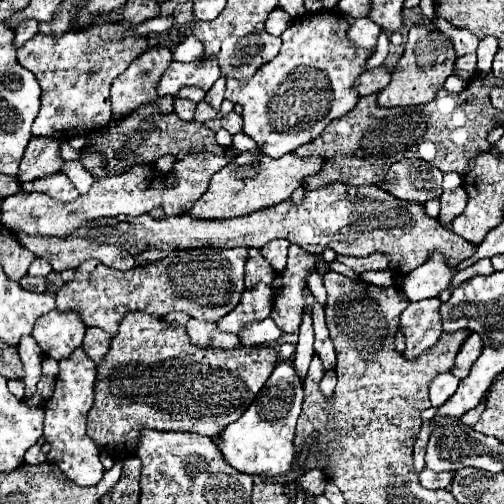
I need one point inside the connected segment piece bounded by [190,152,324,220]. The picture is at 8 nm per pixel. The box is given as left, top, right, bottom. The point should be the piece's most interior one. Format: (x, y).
(252, 182)

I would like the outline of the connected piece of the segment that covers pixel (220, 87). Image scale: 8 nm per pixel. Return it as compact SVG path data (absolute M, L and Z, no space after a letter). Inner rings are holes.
M218 78L216 84L206 92L204 102L208 102L214 110L220 110L220 104L224 100L224 90L226 90L226 78Z

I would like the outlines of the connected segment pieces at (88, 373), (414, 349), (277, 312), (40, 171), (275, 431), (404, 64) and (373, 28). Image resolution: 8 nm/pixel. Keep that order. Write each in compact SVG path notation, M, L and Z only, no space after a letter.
M76 348L68 360L60 360L60 374L56 380L56 390L52 398L44 402L44 436L52 444L48 452L48 460L58 464L60 470L78 486L94 486L100 482L104 468L100 462L100 448L86 434L86 416L94 404L94 380L96 380L96 364L86 356L82 348Z
M428 298L420 302L410 302L410 306L400 316L400 330L406 336L406 352L408 360L420 356L428 350L442 334L440 326L440 300Z
M290 246L288 264L276 274L272 284L274 304L270 318L282 332L298 332L304 312L304 288L308 274L316 268L316 254L308 254L300 246Z
M32 138L20 162L20 172L18 172L20 182L28 182L28 180L36 180L36 178L60 172L62 158L58 150L60 150L58 140Z
M276 364L272 376L250 404L250 408L240 416L238 422L230 424L220 436L216 436L216 446L220 448L224 460L244 474L260 474L264 478L280 478L290 472L294 458L294 430L302 412L304 388L302 378L292 364Z
M414 24L408 34L406 50L392 72L390 84L380 92L378 104L384 108L426 104L436 96L436 92L444 86L444 80L454 72L454 62L454 44L438 28L432 28L428 24Z
M369 17L358 18L348 30L348 38L356 46L372 50L372 48L376 48L376 38L380 32L382 32L382 28L376 22L372 22Z

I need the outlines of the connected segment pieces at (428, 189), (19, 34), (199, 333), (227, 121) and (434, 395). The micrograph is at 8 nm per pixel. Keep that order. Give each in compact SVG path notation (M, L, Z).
M400 160L390 166L382 190L406 202L426 204L442 196L442 172L424 160Z
M24 20L16 26L16 38L14 38L14 46L22 46L24 42L28 42L34 34L38 32L38 22L36 20Z
M190 320L186 324L188 336L192 344L196 346L216 346L216 348L234 348L240 344L236 334L230 332L220 332L216 328L216 322L200 322L200 320Z
M230 112L230 114L222 116L222 128L226 128L230 134L242 132L242 116L236 114L236 112Z
M452 372L438 374L436 380L430 384L429 398L433 407L439 408L456 392L458 388L458 378Z

